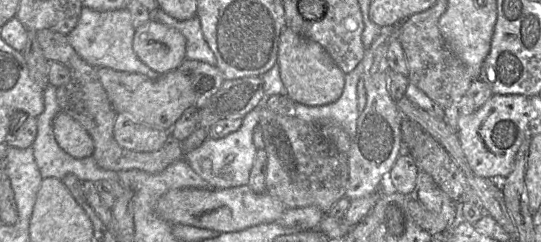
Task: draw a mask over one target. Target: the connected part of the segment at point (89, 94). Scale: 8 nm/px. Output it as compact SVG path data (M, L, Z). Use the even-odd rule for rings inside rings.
M44 29L37 31L36 36L45 59L62 63L70 72L69 82L56 89L57 103L61 111L76 120L91 136L94 144L92 157L99 167L108 171L136 169L157 174L172 163L184 158L181 142L173 138L169 138L159 150L154 152L136 152L121 147L113 135L117 113L98 78L97 68L89 65L76 53L66 35Z

